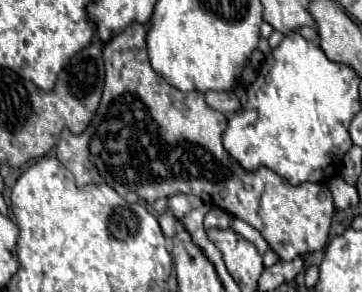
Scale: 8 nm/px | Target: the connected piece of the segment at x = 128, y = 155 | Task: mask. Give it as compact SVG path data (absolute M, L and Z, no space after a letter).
M131 24L127 30L105 44L105 86L99 110L83 134L73 136L67 128L61 132L61 140L57 144L57 160L75 176L75 184L85 186L105 182L117 194L125 196L127 192L137 192L145 202L169 198L177 192L193 194L199 196L205 204L211 202L213 206L253 226L257 232L261 232L261 236L281 260L289 262L295 256L305 256L309 252L321 250L327 242L335 212L331 190L325 184L311 182L291 186L285 178L265 166L249 172L235 158L231 158L231 154L221 144L221 134L227 126L227 118L221 112L209 108L201 92L181 92L169 86L151 68L145 46L147 28L149 24Z

